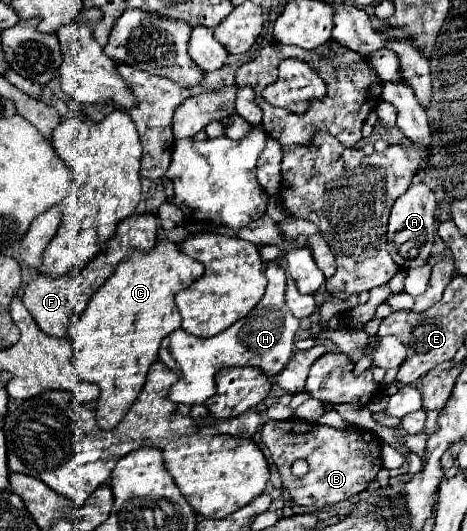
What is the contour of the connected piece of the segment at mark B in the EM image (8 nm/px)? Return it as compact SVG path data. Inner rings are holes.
M297 420L287 422L267 422L261 430L261 440L269 448L283 486L289 490L291 498L299 506L323 508L337 504L365 492L369 484L377 478L381 464L381 438L363 428L331 428L321 424L307 424ZM303 458L309 464L309 472L301 478L291 474L291 464Z

